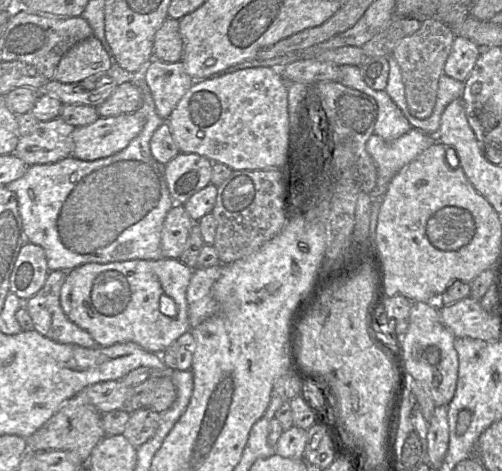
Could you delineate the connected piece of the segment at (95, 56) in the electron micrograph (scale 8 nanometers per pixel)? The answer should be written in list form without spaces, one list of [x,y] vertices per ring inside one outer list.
[[[90,36],[71,47],[61,58],[54,78],[62,83],[96,81],[105,76],[92,77],[106,73],[112,67],[112,57],[95,36]]]

